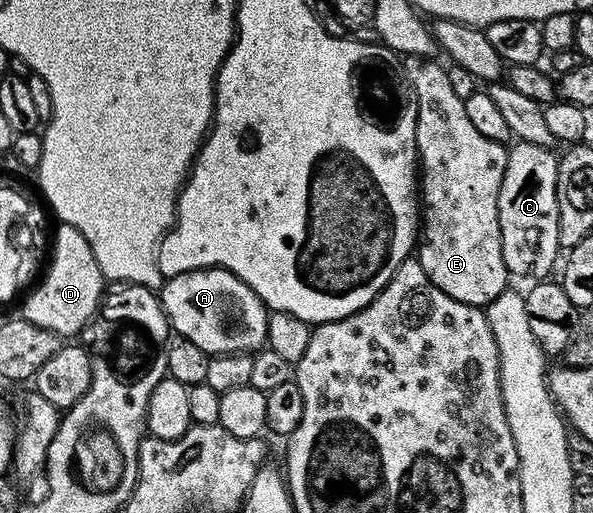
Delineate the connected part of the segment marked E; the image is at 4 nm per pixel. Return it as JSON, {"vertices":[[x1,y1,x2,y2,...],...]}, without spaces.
{"vertices":[[409,57,403,61,404,73,417,97,416,147,418,149,417,165,421,170,421,236,417,241,417,256,425,275,434,285,441,287,441,291,445,291,445,295,449,295,461,303,486,307,493,299,497,299,497,295,506,293,509,289,509,274,501,251,501,227,499,226,499,192,501,191,501,179,505,175,507,166,508,146,502,141,485,139,485,135,481,135,481,131,477,131,477,127,473,127,469,114,465,112,464,98,461,93,459,97,450,75,437,62,438,60,426,57]]}

